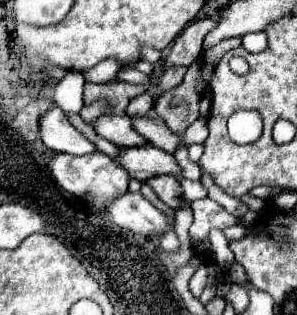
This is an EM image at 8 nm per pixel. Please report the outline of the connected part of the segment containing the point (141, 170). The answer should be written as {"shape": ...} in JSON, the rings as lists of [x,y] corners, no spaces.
{"shape":[[[150,145],[118,147],[118,155],[114,157],[114,161],[122,169],[126,169],[130,177],[134,177],[138,181],[146,181],[146,179],[150,179],[154,175],[162,175],[162,173],[172,173],[172,175],[176,175],[176,179],[180,179],[174,157],[166,151],[150,147]]]}

